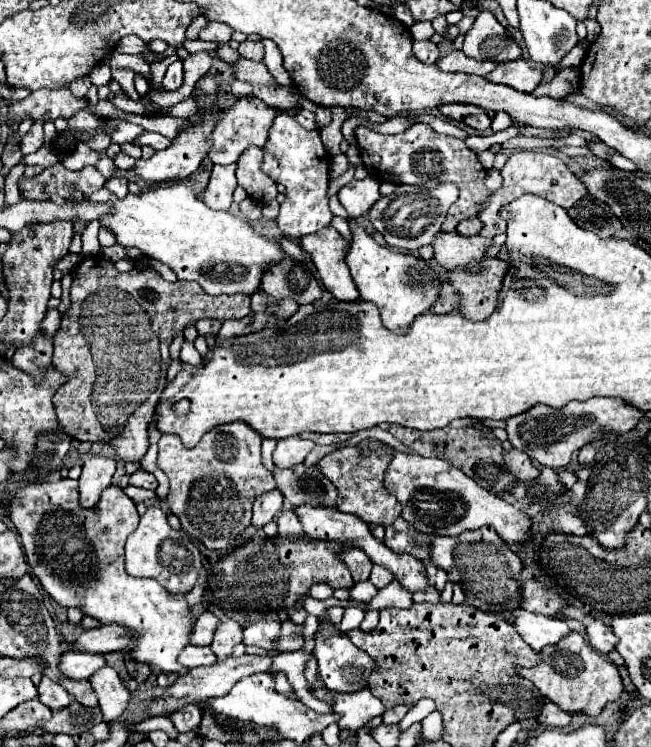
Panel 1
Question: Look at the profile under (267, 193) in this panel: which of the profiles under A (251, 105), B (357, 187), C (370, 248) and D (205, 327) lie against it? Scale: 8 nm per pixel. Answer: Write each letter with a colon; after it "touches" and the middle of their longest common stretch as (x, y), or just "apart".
A: touches (245, 149)
B: apart
C: apart
D: apart

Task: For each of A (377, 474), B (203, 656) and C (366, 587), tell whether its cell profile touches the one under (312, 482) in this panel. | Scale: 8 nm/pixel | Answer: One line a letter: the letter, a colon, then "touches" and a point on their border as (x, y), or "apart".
A: touches (331, 483)
B: apart
C: apart

